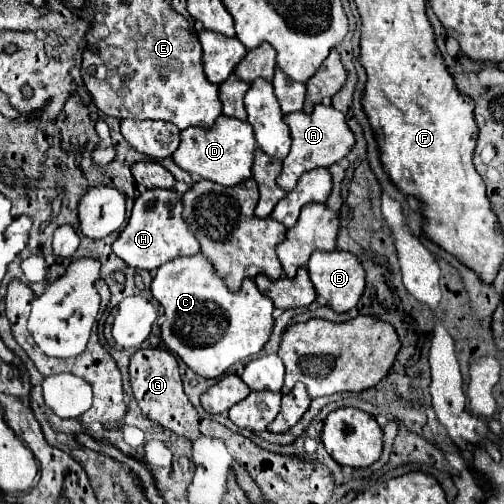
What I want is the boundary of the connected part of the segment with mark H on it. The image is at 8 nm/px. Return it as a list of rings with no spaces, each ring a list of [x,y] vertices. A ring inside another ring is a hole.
[[[143,190],[141,196],[135,200],[127,226],[121,230],[117,242],[113,244],[113,252],[127,266],[141,270],[157,270],[163,262],[197,254],[199,242],[187,230],[181,212],[183,204],[175,190]]]

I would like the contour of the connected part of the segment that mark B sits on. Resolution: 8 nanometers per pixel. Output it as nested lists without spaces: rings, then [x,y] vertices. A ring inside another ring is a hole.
[[[343,250],[315,252],[309,258],[307,270],[309,270],[309,278],[315,286],[317,296],[323,298],[331,310],[341,314],[341,312],[349,312],[351,308],[357,306],[357,302],[363,294],[363,288],[365,288],[365,272],[353,254],[343,252]]]

